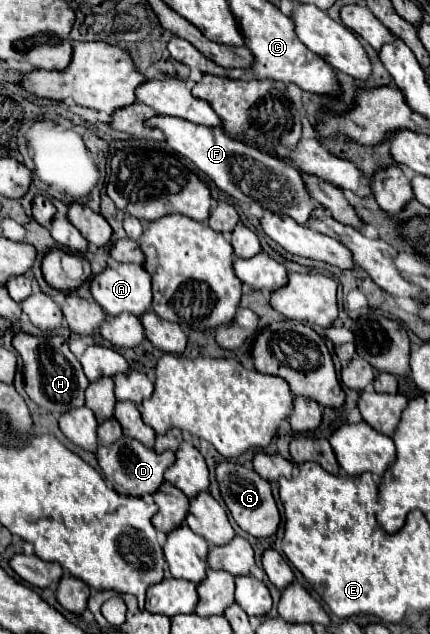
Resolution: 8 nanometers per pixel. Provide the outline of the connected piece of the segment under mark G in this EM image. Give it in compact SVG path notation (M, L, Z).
M222 462L216 468L216 478L220 484L220 494L222 494L228 510L232 512L236 524L244 532L248 532L256 538L270 538L278 530L280 512L276 508L270 484L264 482L264 478L260 478L254 470L240 466L240 464L234 464L234 462Z

